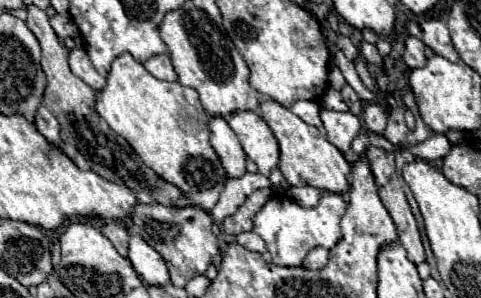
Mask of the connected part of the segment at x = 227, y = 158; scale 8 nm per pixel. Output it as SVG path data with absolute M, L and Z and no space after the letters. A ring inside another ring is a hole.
M210 117L210 143L214 151L218 153L226 175L228 177L240 177L246 173L246 153L236 137L236 133L230 129L230 125L222 117Z

